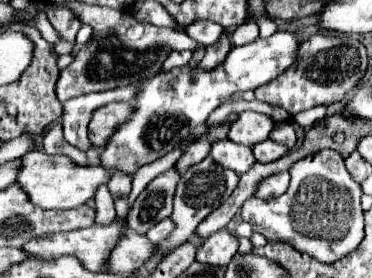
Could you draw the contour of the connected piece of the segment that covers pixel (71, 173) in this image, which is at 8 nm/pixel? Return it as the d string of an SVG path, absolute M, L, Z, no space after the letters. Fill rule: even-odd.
M43 136L36 139L36 148L21 157L21 167L17 171L17 185L27 193L29 201L41 209L73 209L95 197L95 189L109 181L109 171L101 165L79 167L65 155L47 155L42 149Z

